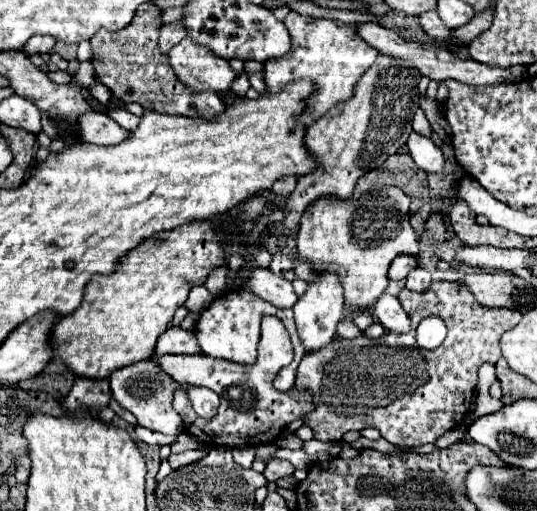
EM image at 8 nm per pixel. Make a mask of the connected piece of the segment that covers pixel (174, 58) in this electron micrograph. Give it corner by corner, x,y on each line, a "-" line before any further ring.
185,37
169,51
169,61
177,77
195,91
223,93
237,77
229,61
223,61
211,53
209,47
197,45
189,37

